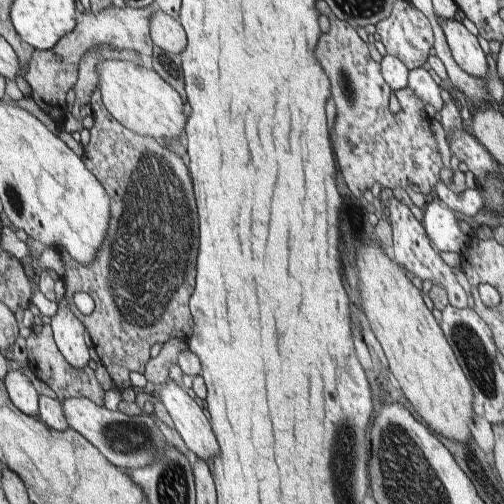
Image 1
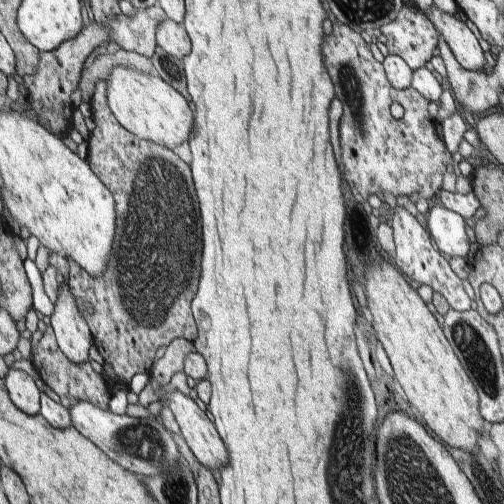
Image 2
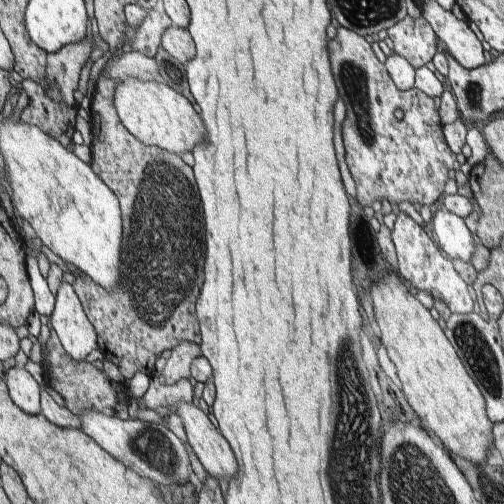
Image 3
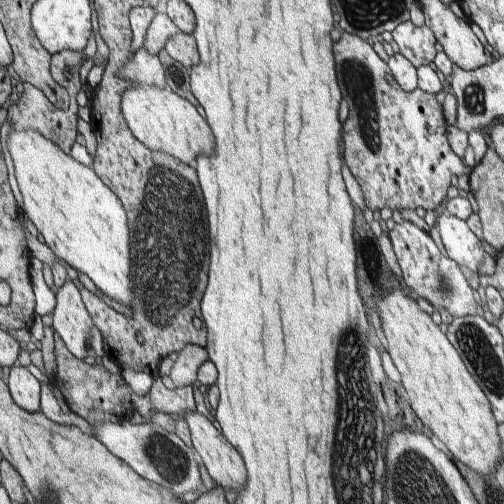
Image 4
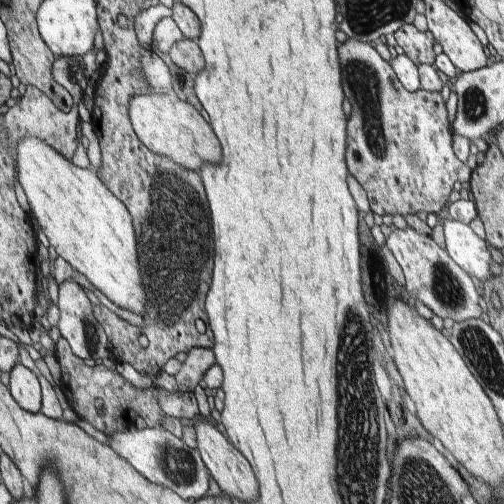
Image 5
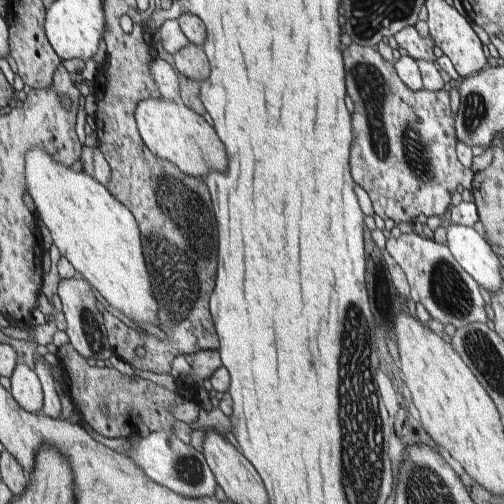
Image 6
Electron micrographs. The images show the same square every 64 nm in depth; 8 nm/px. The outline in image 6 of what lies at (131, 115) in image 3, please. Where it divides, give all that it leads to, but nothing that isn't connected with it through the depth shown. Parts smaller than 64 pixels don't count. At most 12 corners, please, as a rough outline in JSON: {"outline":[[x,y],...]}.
{"outline":[[143,98],[143,144],[191,178],[225,170],[223,142],[177,100]]}

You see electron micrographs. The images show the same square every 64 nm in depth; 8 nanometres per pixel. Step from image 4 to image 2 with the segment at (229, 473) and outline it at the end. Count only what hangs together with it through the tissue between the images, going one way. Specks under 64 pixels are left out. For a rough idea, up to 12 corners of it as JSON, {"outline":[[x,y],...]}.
{"outline":[[183,392],[163,404],[189,450],[213,470],[229,462],[207,414]]}

